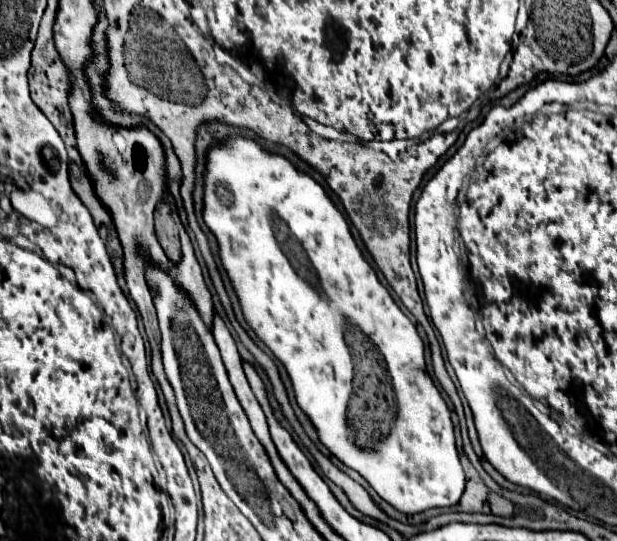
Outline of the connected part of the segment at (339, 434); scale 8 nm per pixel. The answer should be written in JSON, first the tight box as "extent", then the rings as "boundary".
{"extent":[202,137,464,515],"boundary":[[[226,137],[222,141],[216,141],[208,151],[206,151],[206,173],[204,173],[204,209],[202,209],[202,219],[206,227],[212,231],[218,243],[220,251],[220,263],[232,283],[232,289],[240,301],[242,315],[250,329],[256,333],[256,337],[274,353],[274,357],[286,367],[296,403],[300,409],[308,415],[312,425],[318,431],[320,443],[336,457],[340,459],[346,467],[358,471],[370,487],[394,509],[406,515],[422,513],[432,507],[450,507],[460,501],[464,493],[464,469],[458,459],[456,451],[456,441],[454,441],[454,427],[450,421],[450,411],[446,401],[442,399],[438,387],[426,373],[426,363],[424,363],[424,343],[412,325],[412,321],[400,311],[400,307],[394,303],[390,297],[388,289],[378,281],[376,271],[370,267],[362,251],[358,249],[350,227],[344,219],[344,215],[338,211],[334,201],[328,197],[322,185],[318,185],[316,179],[312,179],[308,173],[296,169],[286,157],[278,153],[268,153],[264,151],[256,141],[250,141],[246,137]]]}

